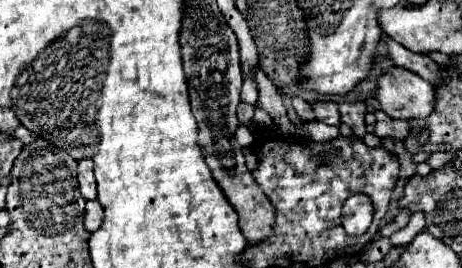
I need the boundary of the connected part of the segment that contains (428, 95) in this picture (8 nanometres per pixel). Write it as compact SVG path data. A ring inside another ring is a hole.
M391 67L377 79L375 99L381 111L393 119L427 117L433 109L435 89L419 75L403 67Z

